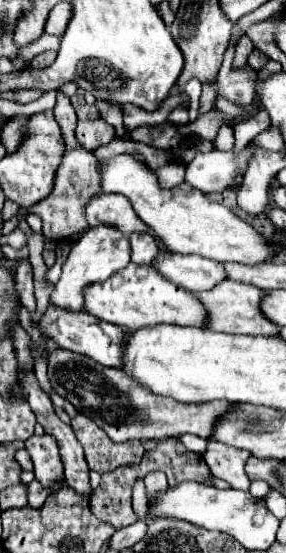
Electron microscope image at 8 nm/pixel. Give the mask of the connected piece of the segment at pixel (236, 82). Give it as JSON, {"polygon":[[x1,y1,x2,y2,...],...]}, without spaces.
{"polygon":[[232,35,228,48,226,49,226,55,224,55,224,63,222,63,222,69,218,73,218,81,216,81,216,97,224,97,228,99,230,103,238,105,238,107,248,107,256,95,254,95,254,83,248,73,240,73,240,71,234,71,232,69,232,59,234,59,235,47,237,45,237,39,241,36,234,37]]}

